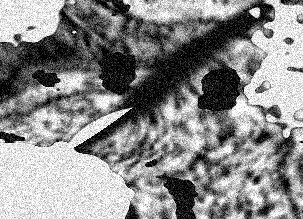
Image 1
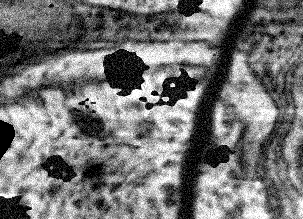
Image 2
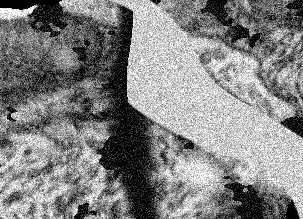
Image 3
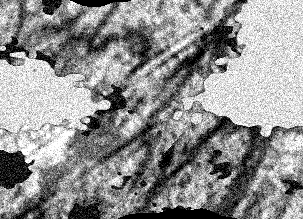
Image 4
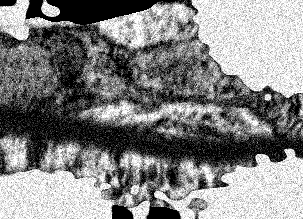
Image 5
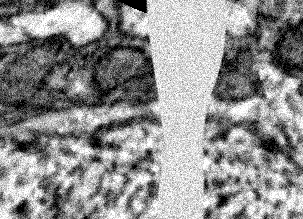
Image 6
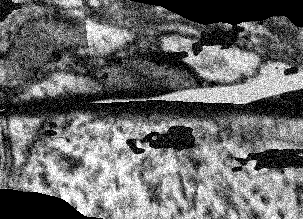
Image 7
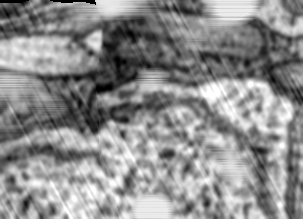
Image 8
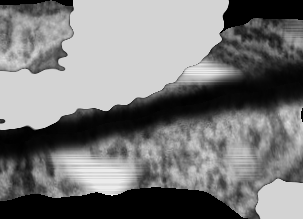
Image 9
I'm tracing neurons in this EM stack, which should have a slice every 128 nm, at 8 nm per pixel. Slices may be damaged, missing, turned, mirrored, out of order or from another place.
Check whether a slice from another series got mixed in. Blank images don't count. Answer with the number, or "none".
4

